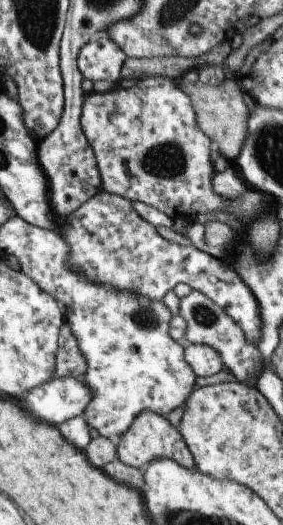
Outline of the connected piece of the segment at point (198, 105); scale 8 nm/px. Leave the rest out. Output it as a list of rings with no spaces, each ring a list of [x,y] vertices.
[[[183,77],[175,82],[175,87],[185,93],[189,103],[191,103],[197,127],[203,132],[203,135],[211,140],[211,143],[217,145],[220,156],[227,162],[233,163],[233,159],[235,159],[235,155],[239,155],[241,145],[243,145],[247,135],[247,106],[243,102],[242,92],[234,79],[225,78],[218,85],[207,85],[199,80],[191,83]]]

